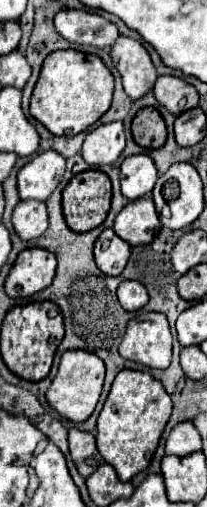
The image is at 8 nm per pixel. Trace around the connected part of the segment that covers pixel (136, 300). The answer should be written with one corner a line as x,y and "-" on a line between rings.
128,280
118,286
118,300
126,312
134,312
134,310
140,310
142,306
146,306
148,292
144,286
140,286
140,282

